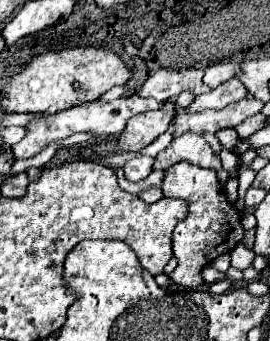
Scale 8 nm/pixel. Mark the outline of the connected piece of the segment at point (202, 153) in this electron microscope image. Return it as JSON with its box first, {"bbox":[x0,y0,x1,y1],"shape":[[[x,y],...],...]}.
{"bbox":[153,133,229,185],"shape":[[[183,133],[171,141],[167,149],[163,149],[153,163],[153,169],[169,169],[173,163],[179,161],[189,161],[199,167],[212,168],[218,172],[219,181],[225,185],[229,174],[223,169],[221,160],[217,153],[207,145],[207,141],[201,135],[195,133]]]}

